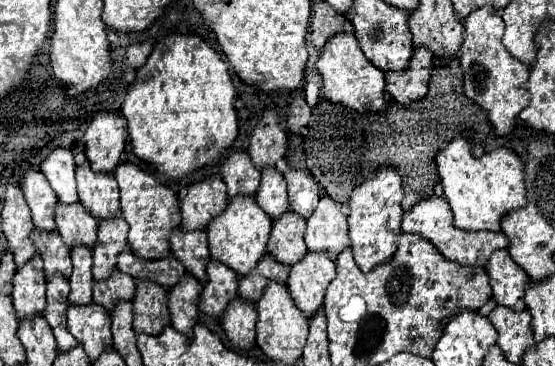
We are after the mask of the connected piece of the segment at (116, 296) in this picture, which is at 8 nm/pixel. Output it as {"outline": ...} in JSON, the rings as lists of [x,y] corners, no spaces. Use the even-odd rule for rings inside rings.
{"outline":[[[112,274],[108,282],[94,282],[94,302],[112,312],[116,304],[134,300],[136,294],[136,282],[128,278],[128,274]]]}

